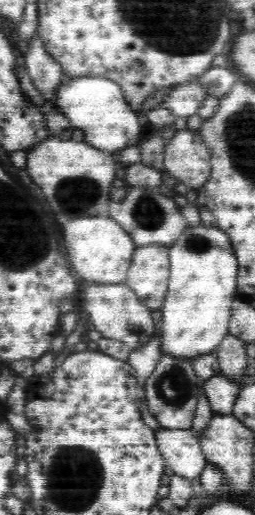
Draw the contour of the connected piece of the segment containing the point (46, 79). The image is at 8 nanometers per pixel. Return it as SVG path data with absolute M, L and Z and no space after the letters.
M36 36L28 42L28 50L23 54L28 76L34 87L40 92L47 107L51 107L57 86L66 77L63 75L62 65L46 51L42 39Z

